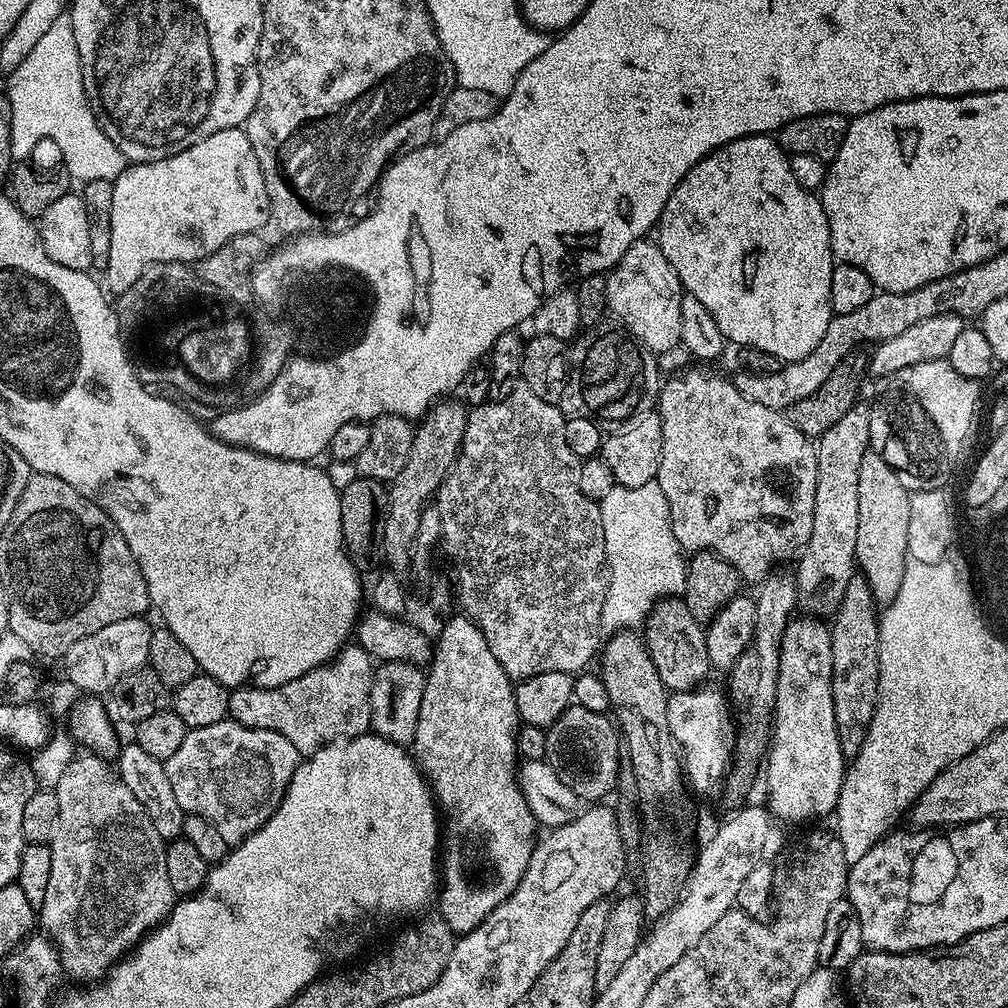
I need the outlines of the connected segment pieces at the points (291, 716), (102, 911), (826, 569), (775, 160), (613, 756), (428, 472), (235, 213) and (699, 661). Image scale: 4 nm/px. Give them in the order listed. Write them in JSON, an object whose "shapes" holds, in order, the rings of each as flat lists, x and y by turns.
{"shapes":[[[352,642,340,649,326,664,320,664,314,670,302,674,302,678,294,678,277,688,258,688,241,686,228,693,228,716,237,720,242,726,274,730,282,734,301,754,311,754,341,738,363,736,372,726,372,707,370,706,370,690,374,661,365,648]],[[80,754,66,766,66,774,62,774,62,782,54,790,58,798,58,820,54,822,52,838,48,844,50,850,50,882,46,885,46,898,38,909,38,924,46,933,49,940,56,945,56,953,60,956,60,967,63,975,72,980,88,980,96,982,107,973,113,964,124,959,132,949,160,924,172,915,172,906,178,897,170,886,170,878,166,878,166,841,154,830,154,823,142,804,134,798,133,791,126,786,119,776,117,769,107,759,95,754]],[[857,402,826,434,818,438,816,444,816,461,818,462,818,486,814,498,814,510,808,532,808,545,794,567,799,599,809,608,809,613,835,613,842,602,842,594,846,594,846,586,850,586,850,578,854,575,856,562,856,543,858,542,858,469,862,466,862,458,870,451,870,418,872,409,864,402]],[[771,135,747,136,723,144,709,156,699,160,688,171,686,178,678,182,674,194,670,194,660,215,658,227,660,249,666,262,670,262,674,274,680,279,680,287,687,295,698,298,698,302,702,302,706,310,710,310,714,322,718,322,718,330,722,330,725,341,729,345,736,344,735,346,740,348,766,350,766,354,774,354,774,358,778,358,781,362,791,362,806,358,806,354,813,352,818,342,822,342,822,338,826,335,826,326,830,326,833,318,830,306,830,274,834,267,834,257,830,246,830,226,824,207,820,205,819,195,816,192,807,192,802,186,798,186,798,178,794,178,792,173,791,159]],[[572,703,568,706,567,710,545,729,546,736,546,754,545,760,554,774,565,782,566,786,574,790,577,799,581,801,592,800,588,802,600,802,604,796,608,797,615,791,616,785,619,782,619,750,622,747,619,731,615,723,611,720,609,715,605,713,596,713,587,710,578,703]],[[441,398,424,413,415,425,414,442,410,446,410,458,402,466,402,474,387,485,388,505,382,508,382,531,378,536,378,548,384,551,384,560,389,573,403,574,412,566,412,549,416,546,418,522,424,509,433,503,442,482,454,466,466,426,470,422,470,412,459,399]],[[243,127,218,130,210,134,210,138,202,138,202,142,173,156,149,164,125,167,112,189,114,206,110,210,110,258,102,270,103,283,112,294,130,290,130,286,138,282,138,274,142,274,142,270,152,262,175,266,195,265,236,235,259,233,263,224,270,220,266,182]],[[680,598,659,600,652,607,652,613,645,619,642,625,642,639,648,645,648,653,654,662,654,670,658,670,658,678,662,678,664,687,668,689,669,693,691,692,701,687,707,681,704,679,707,678,708,672,713,671,710,654,706,654,705,631,705,625,696,621,694,614,690,614,690,610]]]}

